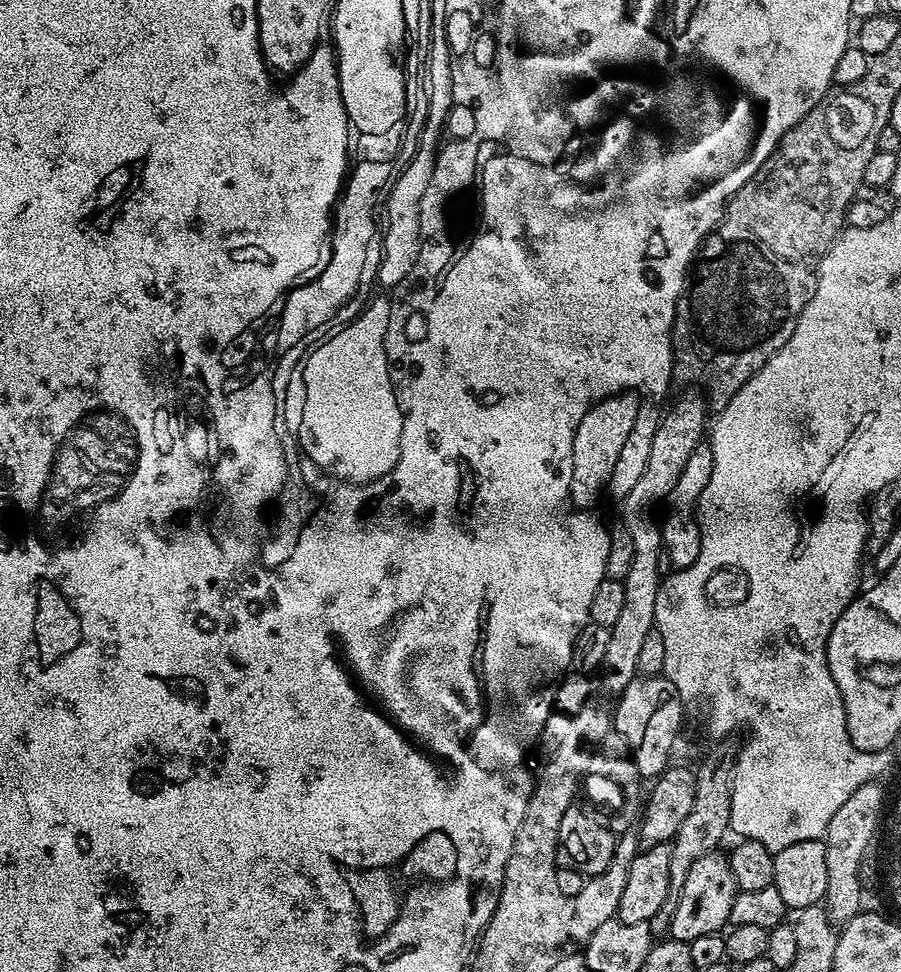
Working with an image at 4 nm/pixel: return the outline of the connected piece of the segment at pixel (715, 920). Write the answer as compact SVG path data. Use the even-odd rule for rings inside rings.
M717 850L702 854L702 858L698 858L698 862L694 862L694 866L690 866L690 871L686 873L686 882L678 898L678 906L672 915L671 939L690 941L702 934L714 934L727 929L730 924L730 906L734 906L737 891L728 852Z

